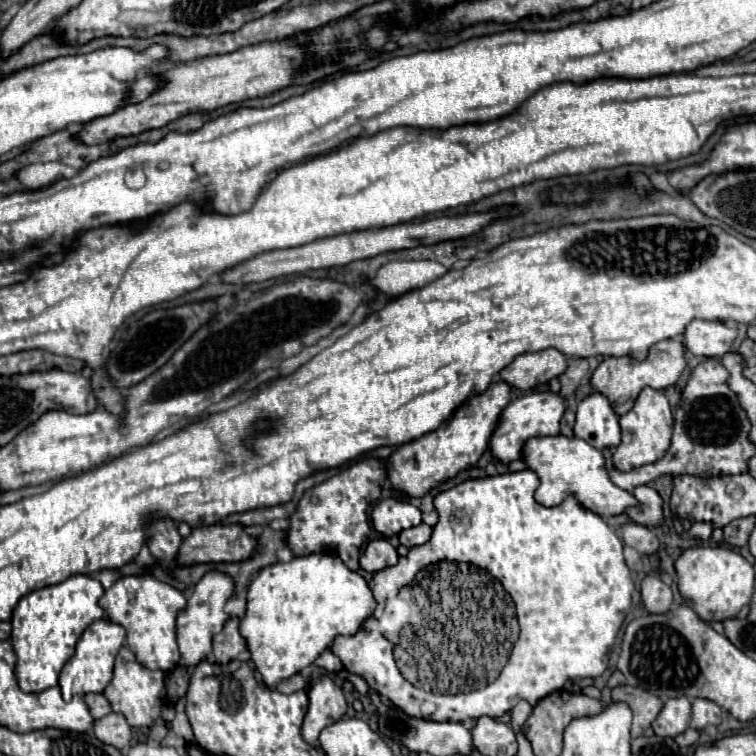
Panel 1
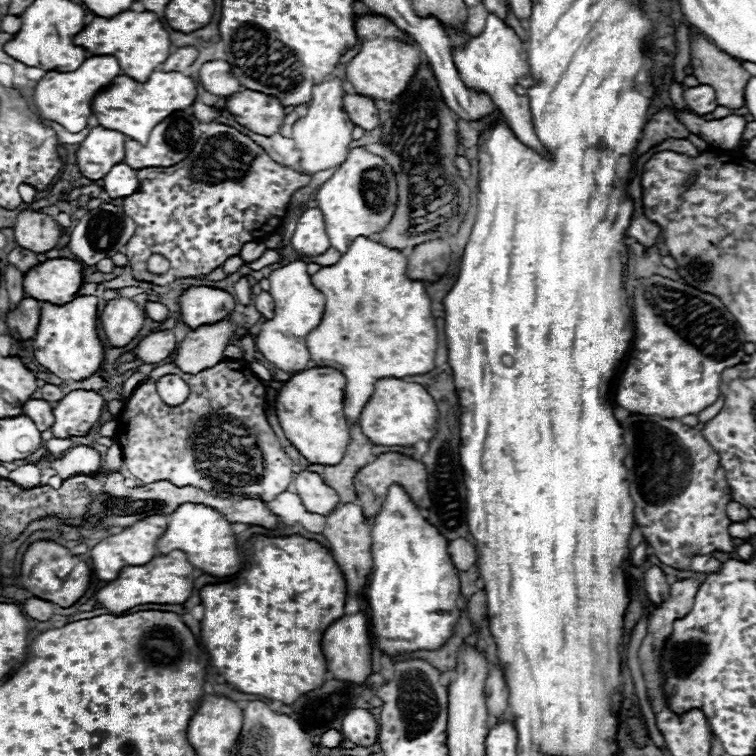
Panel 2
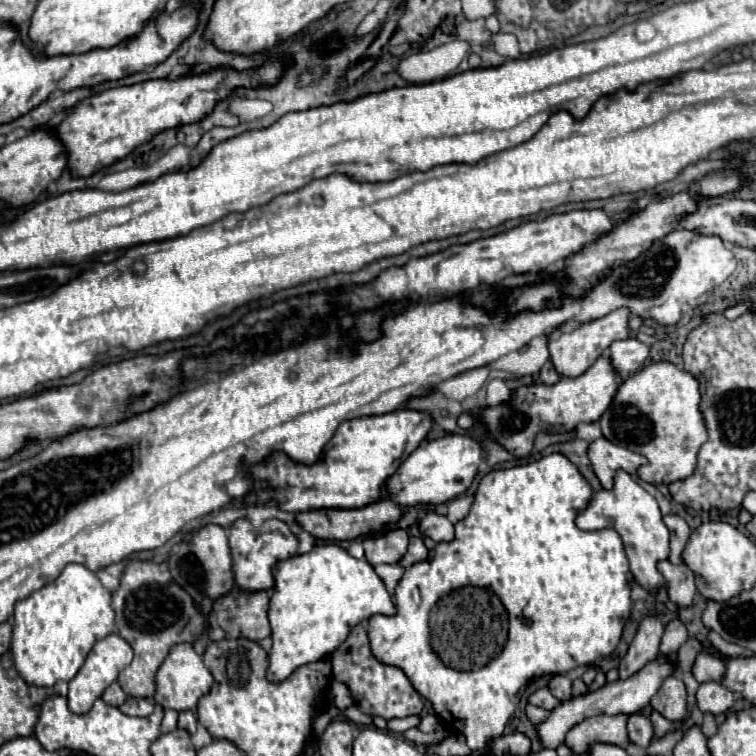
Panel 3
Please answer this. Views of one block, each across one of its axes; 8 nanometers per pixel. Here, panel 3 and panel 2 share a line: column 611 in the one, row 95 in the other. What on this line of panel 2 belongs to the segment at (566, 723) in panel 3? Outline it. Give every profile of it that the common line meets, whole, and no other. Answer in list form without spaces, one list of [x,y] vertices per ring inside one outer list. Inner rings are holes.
[[[700,84],[700,86],[694,86],[694,88],[686,88],[684,90],[684,100],[688,104],[688,108],[694,112],[694,114],[708,114],[712,112],[718,104],[716,104],[716,98],[714,98],[714,88],[708,86],[708,84]]]

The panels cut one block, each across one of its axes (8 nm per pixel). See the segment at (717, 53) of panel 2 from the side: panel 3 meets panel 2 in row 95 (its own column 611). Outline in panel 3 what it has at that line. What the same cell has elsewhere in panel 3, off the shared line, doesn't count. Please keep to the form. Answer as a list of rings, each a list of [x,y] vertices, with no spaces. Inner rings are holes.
[[[616,714],[616,716],[594,716],[582,720],[568,732],[566,744],[576,754],[584,754],[588,750],[588,744],[594,742],[606,742],[616,744],[620,748],[628,748],[632,744],[628,736],[628,718],[630,716],[626,714]]]

